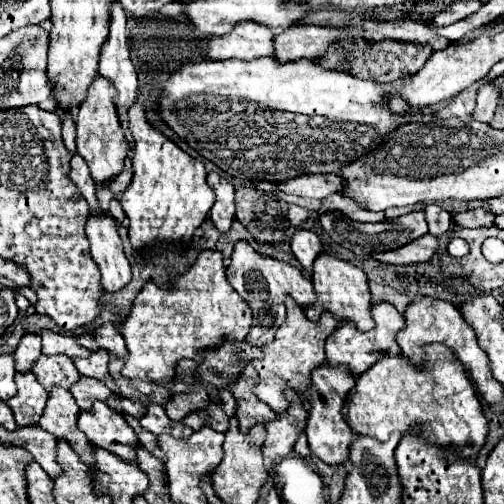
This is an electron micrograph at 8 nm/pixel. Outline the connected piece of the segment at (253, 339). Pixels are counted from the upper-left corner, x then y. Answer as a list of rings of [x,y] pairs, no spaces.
[[[246,241],[236,243],[230,267],[226,269],[226,277],[228,277],[228,283],[234,287],[234,291],[240,297],[244,297],[248,301],[248,305],[252,307],[254,319],[252,319],[252,331],[248,335],[248,341],[256,347],[262,347],[260,343],[264,343],[264,337],[260,335],[258,327],[278,329],[284,323],[284,319],[286,319],[286,305],[284,305],[286,295],[290,295],[300,307],[310,307],[316,301],[312,281],[308,281],[300,269],[256,253]]]

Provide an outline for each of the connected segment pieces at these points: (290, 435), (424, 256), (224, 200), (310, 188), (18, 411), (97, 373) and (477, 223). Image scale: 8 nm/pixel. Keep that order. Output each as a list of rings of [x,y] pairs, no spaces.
[[[286,393],[288,401],[290,401],[290,409],[282,415],[278,415],[276,421],[266,425],[268,437],[264,443],[264,457],[276,461],[280,457],[286,457],[292,453],[298,435],[306,429],[306,419],[308,419],[308,411],[304,409],[302,401],[296,399],[294,393]]]
[[[424,235],[424,237],[400,247],[400,249],[374,255],[374,259],[382,261],[382,263],[390,263],[390,265],[410,265],[410,263],[430,261],[436,251],[438,251],[438,237]]]
[[[220,181],[214,187],[214,193],[216,193],[216,203],[210,211],[210,219],[220,233],[226,233],[230,229],[230,225],[234,221],[234,213],[236,213],[234,187],[228,181]]]
[[[306,173],[300,177],[280,181],[280,183],[276,183],[276,187],[278,187],[278,191],[284,191],[288,195],[324,199],[332,193],[338,193],[342,189],[342,181],[334,173]]]
[[[16,373],[18,393],[8,401],[18,427],[38,425],[48,401],[46,389],[36,381],[34,373]]]
[[[92,353],[88,359],[76,359],[74,365],[78,367],[78,371],[86,377],[94,377],[98,381],[102,381],[112,393],[120,393],[114,379],[108,373],[108,353]]]
[[[486,209],[466,210],[452,215],[456,224],[466,228],[490,227],[494,219],[495,215]]]

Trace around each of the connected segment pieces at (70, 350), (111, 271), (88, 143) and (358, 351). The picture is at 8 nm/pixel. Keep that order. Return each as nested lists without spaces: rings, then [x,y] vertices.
[[[42,331],[40,337],[42,337],[42,353],[44,355],[66,355],[70,359],[90,355],[88,349],[78,345],[76,337],[72,337],[72,335],[62,335],[62,333],[54,333],[54,331]]]
[[[108,215],[90,217],[86,223],[86,235],[90,241],[92,259],[102,273],[102,287],[110,293],[124,289],[130,279],[130,263],[122,249],[122,239],[116,231],[116,221]]]
[[[96,77],[96,81],[88,89],[86,101],[80,105],[76,115],[78,153],[88,163],[90,177],[94,179],[96,187],[104,187],[114,177],[118,177],[120,171],[124,169],[124,159],[128,155],[128,143],[124,141],[120,121],[116,117],[116,107],[112,105],[114,95],[116,95],[116,89],[112,89],[110,81],[104,81],[104,77]]]
[[[380,301],[376,305],[372,305],[372,317],[376,321],[376,327],[370,329],[368,333],[360,333],[358,329],[352,329],[352,325],[338,325],[336,333],[332,333],[332,337],[328,339],[326,345],[326,361],[332,367],[338,365],[346,365],[350,369],[350,373],[354,377],[362,375],[364,371],[368,371],[380,355],[402,355],[398,343],[396,343],[396,333],[404,327],[404,317],[396,311],[394,305]]]

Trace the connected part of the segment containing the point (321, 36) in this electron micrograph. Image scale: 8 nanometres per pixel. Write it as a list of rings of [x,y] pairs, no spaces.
[[[298,25],[288,27],[282,33],[274,35],[274,57],[280,63],[298,61],[298,59],[314,59],[328,49],[334,33],[330,27],[316,25]]]

